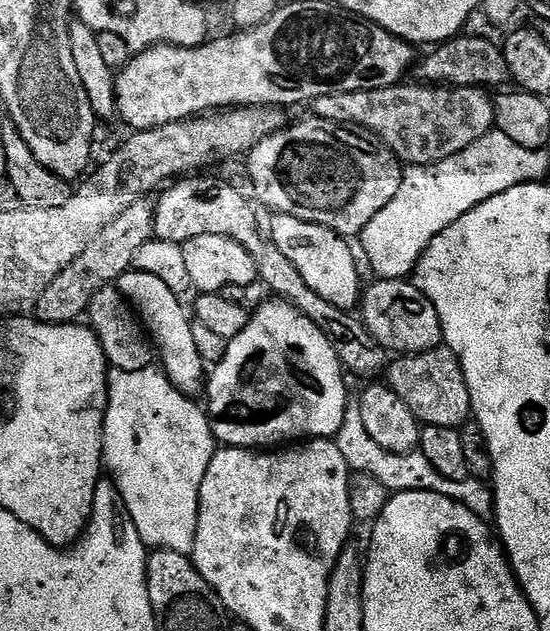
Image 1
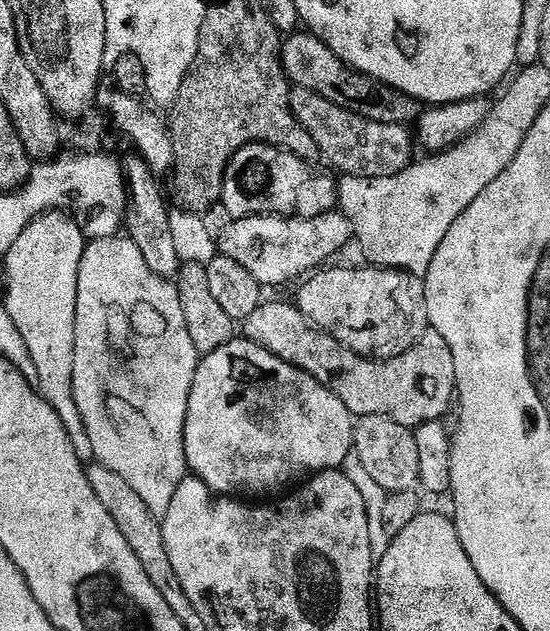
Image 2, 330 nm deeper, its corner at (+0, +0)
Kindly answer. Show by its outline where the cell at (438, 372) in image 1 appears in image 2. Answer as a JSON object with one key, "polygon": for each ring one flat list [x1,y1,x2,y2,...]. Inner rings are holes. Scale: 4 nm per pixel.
{"polygon":[[295,303,253,307,242,320,242,326,245,339,261,344,270,354,313,376,344,403,353,417,381,416,415,430,420,424,441,419,448,403,453,403,454,358,450,346,446,346,437,332,429,331,421,340,419,337,401,356,377,362,356,355,328,333,309,324]]}

